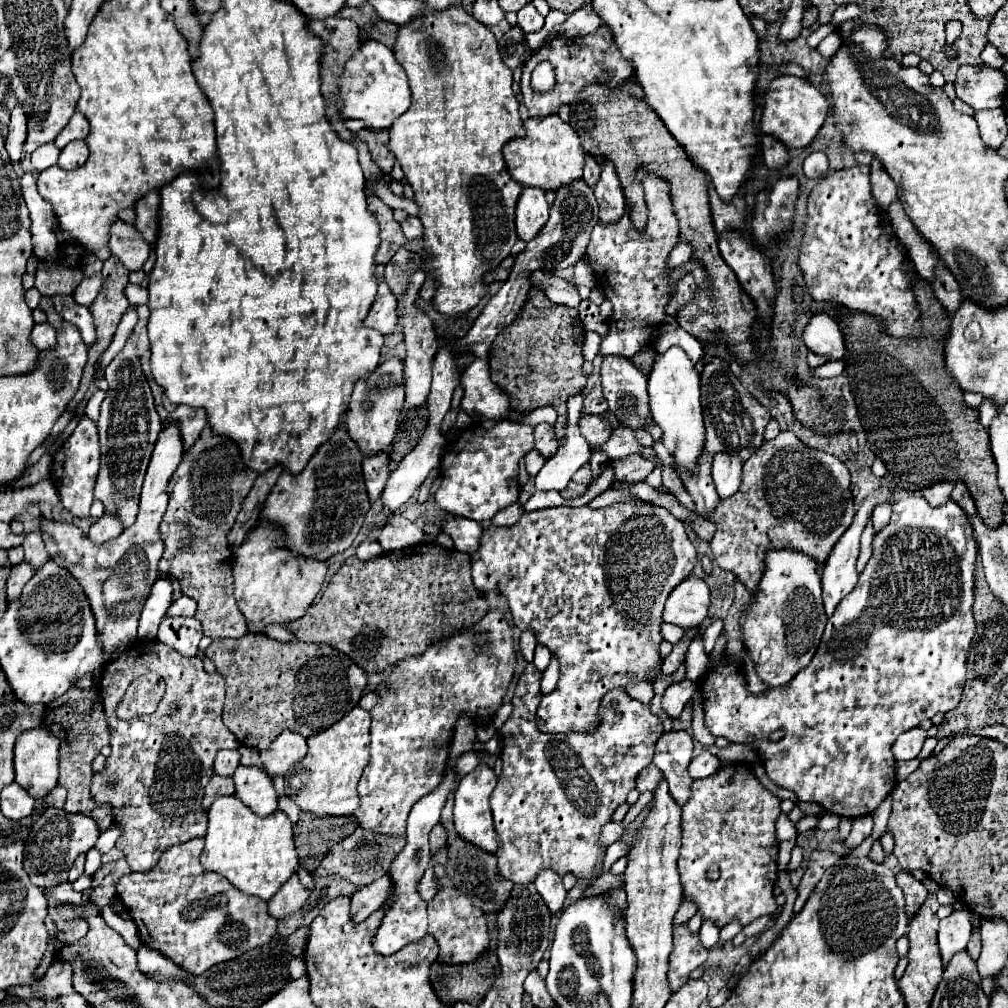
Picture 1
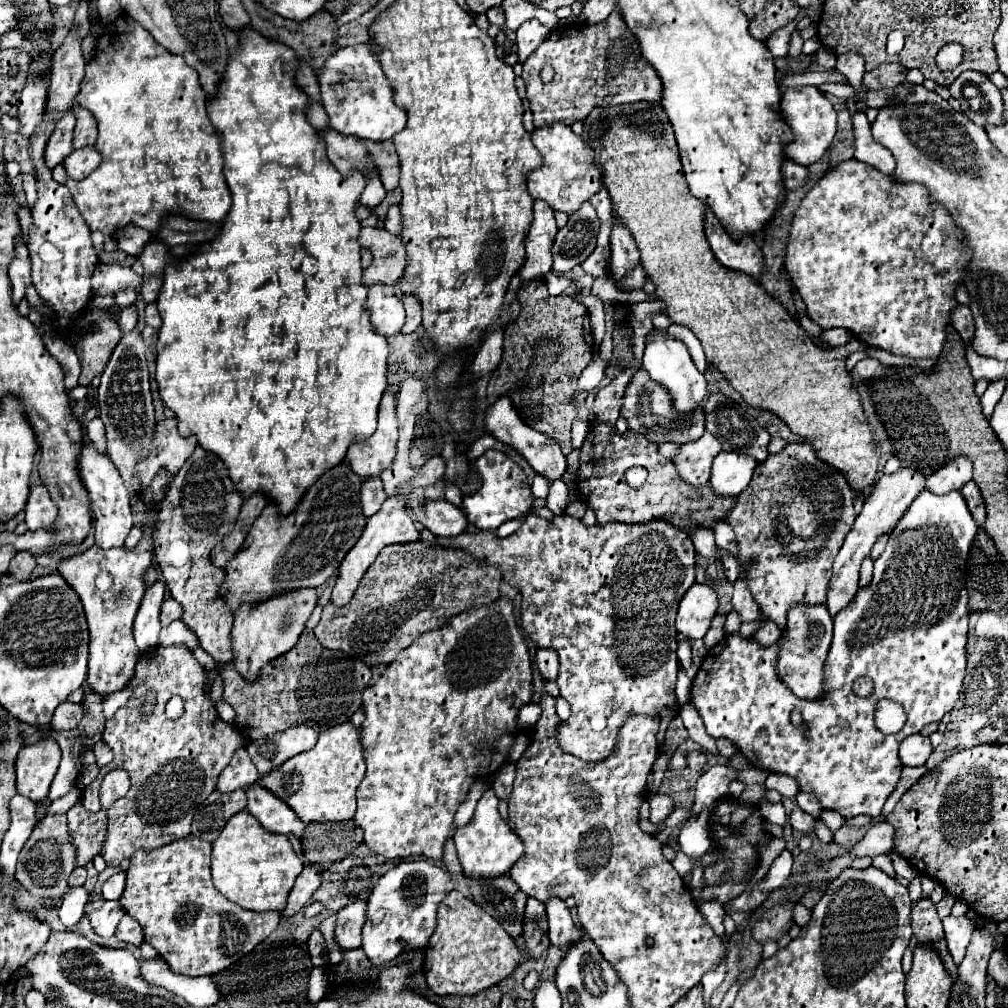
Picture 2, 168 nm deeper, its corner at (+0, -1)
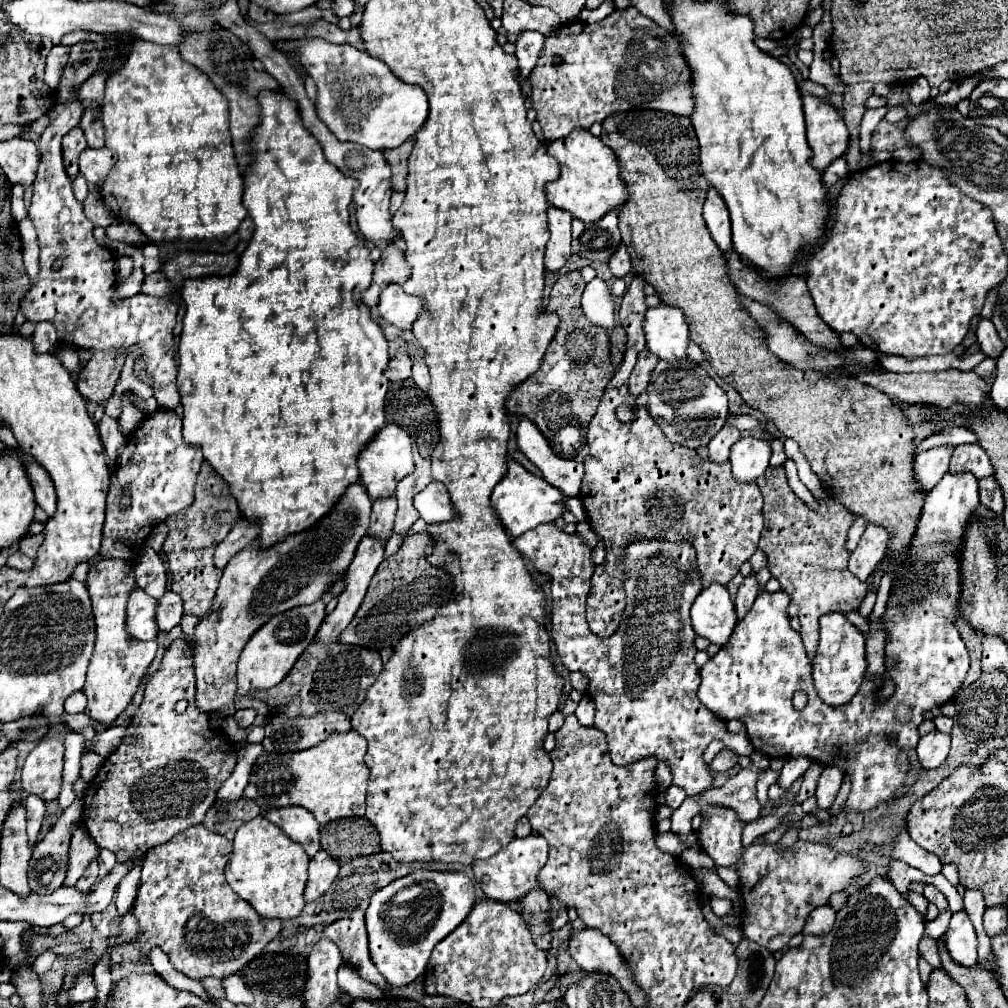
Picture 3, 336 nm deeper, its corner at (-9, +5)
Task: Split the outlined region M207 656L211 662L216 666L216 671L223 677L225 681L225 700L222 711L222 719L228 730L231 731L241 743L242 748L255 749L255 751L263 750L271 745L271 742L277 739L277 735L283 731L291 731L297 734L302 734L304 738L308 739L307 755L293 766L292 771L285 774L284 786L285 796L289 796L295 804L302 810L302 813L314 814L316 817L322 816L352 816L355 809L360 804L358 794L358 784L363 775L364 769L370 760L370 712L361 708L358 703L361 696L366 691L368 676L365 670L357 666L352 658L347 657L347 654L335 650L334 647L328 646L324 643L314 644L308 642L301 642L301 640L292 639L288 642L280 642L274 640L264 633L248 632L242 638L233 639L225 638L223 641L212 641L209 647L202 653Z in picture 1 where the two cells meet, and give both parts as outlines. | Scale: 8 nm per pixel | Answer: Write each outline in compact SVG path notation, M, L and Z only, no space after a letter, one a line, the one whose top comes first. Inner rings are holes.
M248 632L242 638L212 641L202 655L213 662L217 673L225 681L223 723L236 736L242 748L255 751L269 747L283 731L302 734L308 739L328 730L358 706L368 685L368 676L363 668L357 666L347 654L324 643L314 644L296 639L283 643L264 633Z
M358 705L328 730L308 738L307 755L284 777L285 796L289 796L302 813L314 814L316 817L354 815L360 804L358 784L370 760L370 724L370 712Z

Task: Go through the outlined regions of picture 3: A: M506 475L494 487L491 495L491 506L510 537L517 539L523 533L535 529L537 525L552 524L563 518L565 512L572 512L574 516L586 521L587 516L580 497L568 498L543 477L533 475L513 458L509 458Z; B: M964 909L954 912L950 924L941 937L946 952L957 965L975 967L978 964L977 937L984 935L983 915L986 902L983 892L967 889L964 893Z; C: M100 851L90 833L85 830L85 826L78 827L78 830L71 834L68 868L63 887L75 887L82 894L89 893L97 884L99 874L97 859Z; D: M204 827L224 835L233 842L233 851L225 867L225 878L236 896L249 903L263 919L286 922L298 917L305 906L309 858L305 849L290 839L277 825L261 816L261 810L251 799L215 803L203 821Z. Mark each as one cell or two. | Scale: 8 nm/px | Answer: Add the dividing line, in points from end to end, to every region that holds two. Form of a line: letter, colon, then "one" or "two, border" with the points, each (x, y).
A: one
B: two, border (962, 910), (968, 915), (977, 936)
C: two, border (96, 860), (94, 859), (83, 870), (75, 886)
D: two, border (260, 816), (258, 815), (252, 820), (244, 822), (236, 830), (233, 841)

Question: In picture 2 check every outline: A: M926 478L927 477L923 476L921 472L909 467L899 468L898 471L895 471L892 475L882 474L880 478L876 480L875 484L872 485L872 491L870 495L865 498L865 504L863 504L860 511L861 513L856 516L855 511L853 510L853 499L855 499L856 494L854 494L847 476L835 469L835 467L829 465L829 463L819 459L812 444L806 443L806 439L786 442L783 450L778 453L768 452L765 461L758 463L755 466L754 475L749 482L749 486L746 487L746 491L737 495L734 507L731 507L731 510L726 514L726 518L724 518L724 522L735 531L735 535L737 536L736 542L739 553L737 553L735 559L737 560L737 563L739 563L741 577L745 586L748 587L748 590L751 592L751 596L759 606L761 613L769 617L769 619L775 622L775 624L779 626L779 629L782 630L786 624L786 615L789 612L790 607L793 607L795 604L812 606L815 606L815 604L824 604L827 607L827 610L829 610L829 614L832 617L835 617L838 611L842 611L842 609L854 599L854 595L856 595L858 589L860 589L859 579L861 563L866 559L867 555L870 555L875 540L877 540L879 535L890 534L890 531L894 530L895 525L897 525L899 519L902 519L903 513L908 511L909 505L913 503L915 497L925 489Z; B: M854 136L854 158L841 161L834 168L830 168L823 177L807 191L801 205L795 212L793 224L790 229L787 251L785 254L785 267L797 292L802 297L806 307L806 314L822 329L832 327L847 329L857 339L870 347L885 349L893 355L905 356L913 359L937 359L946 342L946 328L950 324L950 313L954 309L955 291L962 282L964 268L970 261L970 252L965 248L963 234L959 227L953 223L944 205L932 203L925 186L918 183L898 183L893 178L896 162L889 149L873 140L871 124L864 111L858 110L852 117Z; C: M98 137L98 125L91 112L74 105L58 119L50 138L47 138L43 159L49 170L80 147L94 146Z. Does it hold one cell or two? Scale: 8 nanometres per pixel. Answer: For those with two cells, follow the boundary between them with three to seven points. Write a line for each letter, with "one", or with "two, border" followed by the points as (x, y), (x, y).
A: two, border (856, 516), (832, 561), (831, 575), (825, 592), (824, 604)
B: two, border (853, 158), (875, 166), (883, 174), (892, 177)
C: two, border (73, 107), (75, 118), (71, 140), (73, 150)

